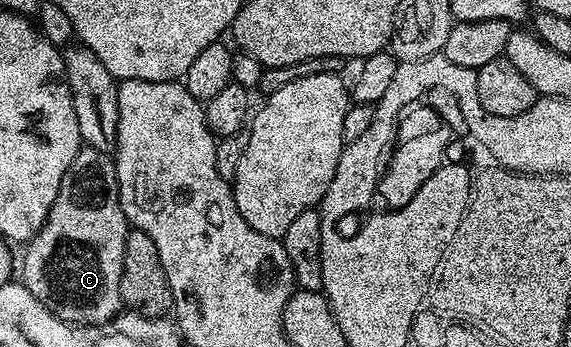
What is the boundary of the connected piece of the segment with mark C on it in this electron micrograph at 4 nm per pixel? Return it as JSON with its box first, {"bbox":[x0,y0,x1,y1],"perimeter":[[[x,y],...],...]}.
{"bbox":[20,146,128,327],"perimeter":[[[83,146],[82,150],[78,152],[78,156],[72,161],[70,168],[66,170],[66,176],[60,185],[60,193],[56,193],[56,201],[52,205],[44,225],[36,232],[33,239],[25,244],[24,251],[26,251],[26,256],[20,259],[20,282],[26,286],[28,293],[32,293],[32,297],[39,299],[53,315],[60,317],[60,321],[75,323],[77,327],[100,327],[109,324],[109,319],[118,310],[123,310],[124,307],[122,294],[120,293],[120,277],[124,269],[124,245],[126,244],[127,230],[128,224],[124,217],[124,209],[120,205],[120,197],[118,196],[118,178],[116,177],[113,158],[107,152]]]}

